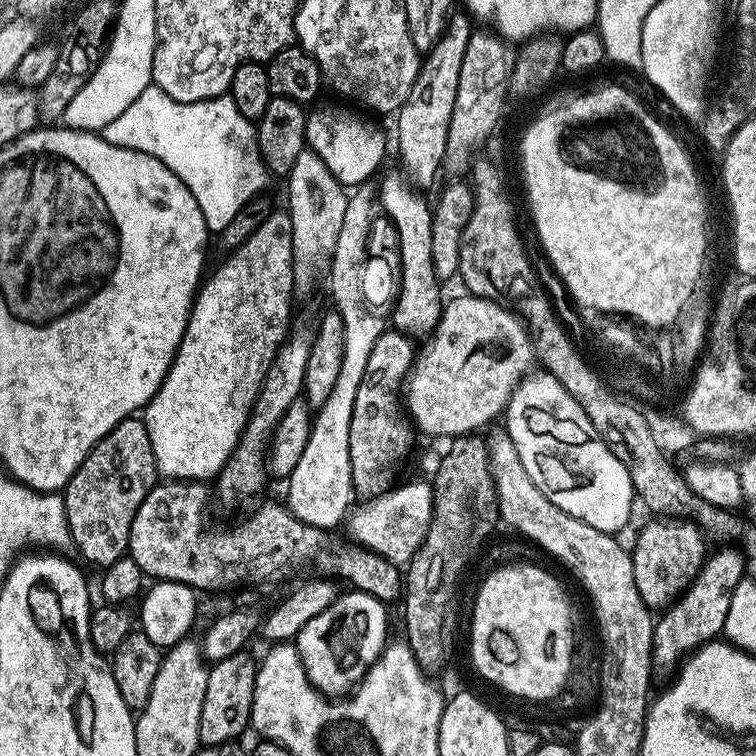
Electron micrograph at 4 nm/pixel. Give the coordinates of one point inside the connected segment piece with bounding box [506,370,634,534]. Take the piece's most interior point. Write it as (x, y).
(566, 457)

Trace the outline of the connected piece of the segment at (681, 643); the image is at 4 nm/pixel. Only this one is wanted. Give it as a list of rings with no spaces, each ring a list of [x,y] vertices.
[[[720,546],[716,553],[709,555],[700,568],[700,573],[692,579],[692,583],[676,597],[675,602],[663,609],[664,616],[655,621],[652,626],[652,675],[657,681],[668,682],[675,677],[682,661],[689,654],[701,648],[704,644],[717,639],[726,626],[726,614],[730,614],[730,598],[734,598],[734,590],[746,578],[746,565],[744,554],[736,546]]]

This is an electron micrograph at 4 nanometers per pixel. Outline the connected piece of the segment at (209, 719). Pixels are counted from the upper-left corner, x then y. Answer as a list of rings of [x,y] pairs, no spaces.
[[[241,651],[236,656],[213,663],[208,670],[206,682],[206,702],[202,702],[202,722],[198,722],[200,743],[231,744],[239,741],[240,735],[249,731],[252,723],[252,703],[254,702],[254,686],[256,685],[257,661]]]

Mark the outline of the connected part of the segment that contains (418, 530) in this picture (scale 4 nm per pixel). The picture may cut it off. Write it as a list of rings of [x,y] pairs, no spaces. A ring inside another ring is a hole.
[[[429,481],[410,482],[388,489],[382,495],[361,503],[351,511],[346,525],[349,537],[397,566],[407,565],[420,549],[433,516],[433,490]]]

